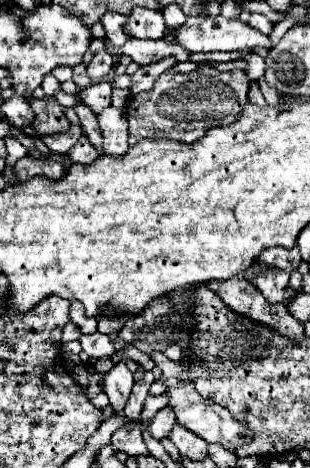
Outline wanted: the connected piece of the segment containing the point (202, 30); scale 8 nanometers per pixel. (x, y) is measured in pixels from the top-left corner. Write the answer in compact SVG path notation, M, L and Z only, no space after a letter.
M188 16L182 26L172 30L172 36L182 48L190 52L218 52L218 50L246 50L246 48L270 50L272 48L268 36L260 34L258 30L250 28L240 20L230 20L224 16Z

